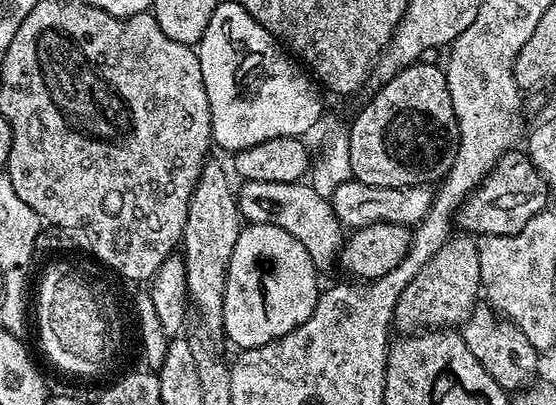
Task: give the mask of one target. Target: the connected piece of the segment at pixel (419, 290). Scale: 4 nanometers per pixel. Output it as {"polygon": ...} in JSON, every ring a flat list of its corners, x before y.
{"polygon":[[470,235,451,236,444,247,436,251,436,255,432,255,432,259,428,259,420,271,416,271,412,283,400,291,400,299,394,308,393,324,397,328,399,325,403,329,401,332,406,335,461,326,479,304,481,287,477,240]]}

